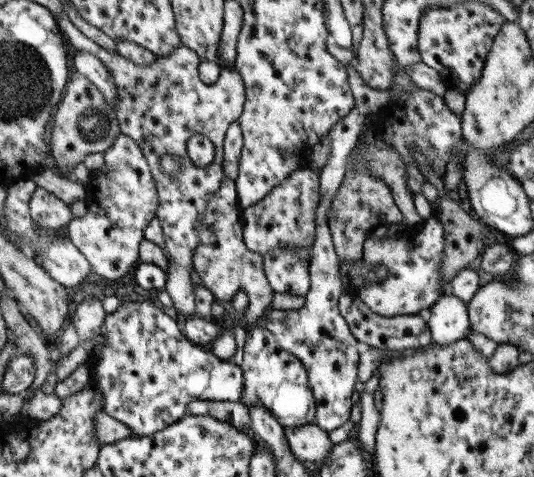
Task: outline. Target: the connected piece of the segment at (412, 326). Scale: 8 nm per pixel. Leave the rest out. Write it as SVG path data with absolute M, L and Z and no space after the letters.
M349 290L342 291L339 295L338 312L345 320L353 338L358 343L364 343L369 347L385 351L405 351L406 349L425 348L431 344L431 336L429 336L429 330L427 330L426 320L423 320L419 314L393 315L390 317L372 314L356 297L355 292Z

